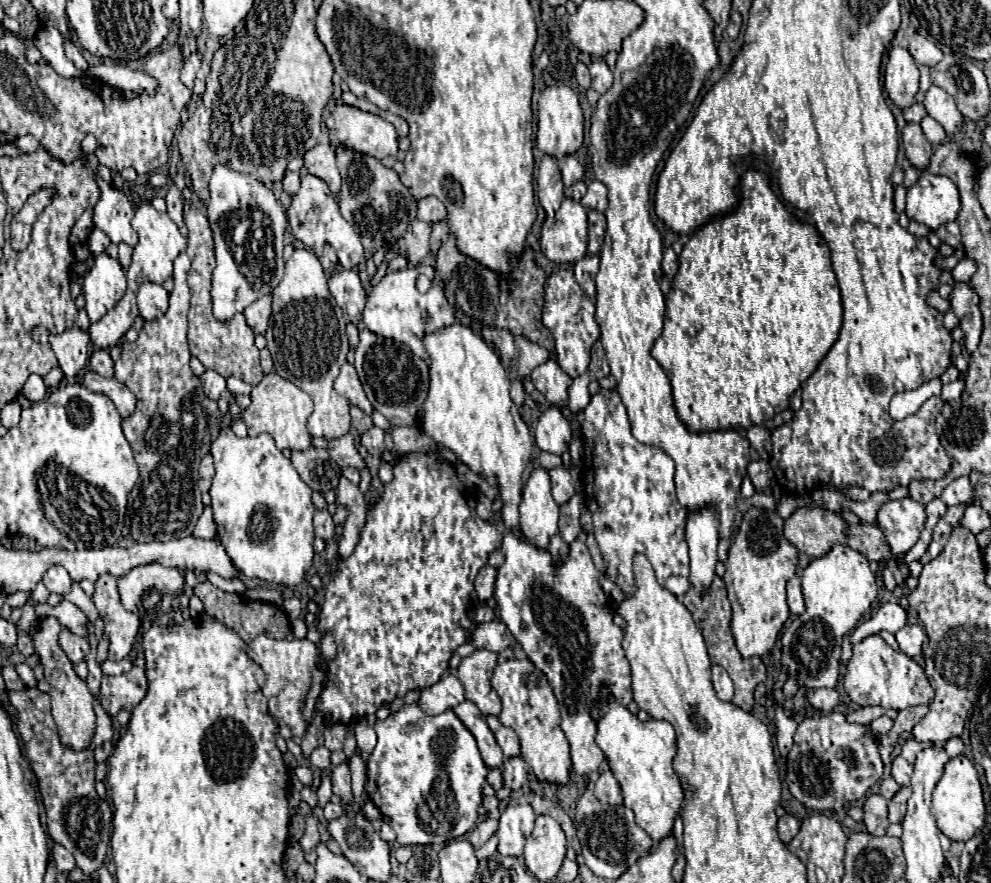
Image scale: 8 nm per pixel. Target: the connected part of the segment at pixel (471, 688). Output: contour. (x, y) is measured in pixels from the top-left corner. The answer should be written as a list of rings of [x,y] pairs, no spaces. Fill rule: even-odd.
[[[476,649],[472,655],[464,657],[458,667],[458,679],[466,687],[466,699],[476,703],[484,715],[498,715],[502,709],[500,695],[490,685],[496,657],[494,651]]]

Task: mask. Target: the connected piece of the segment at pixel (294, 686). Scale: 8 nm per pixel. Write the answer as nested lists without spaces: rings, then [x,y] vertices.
[[[256,637],[248,645],[248,657],[256,661],[264,673],[266,673],[266,685],[264,685],[264,695],[268,697],[268,709],[270,713],[278,719],[284,721],[290,729],[292,735],[304,737],[308,729],[308,721],[304,719],[304,703],[308,697],[308,691],[312,687],[312,671],[318,667],[318,649],[312,641],[308,639],[270,639],[270,637]]]

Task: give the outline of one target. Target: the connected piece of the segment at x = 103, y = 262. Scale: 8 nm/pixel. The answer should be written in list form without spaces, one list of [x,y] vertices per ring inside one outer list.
[[[106,253],[94,257],[94,265],[84,277],[82,293],[86,297],[86,311],[90,321],[100,321],[126,291],[126,275],[118,259]]]

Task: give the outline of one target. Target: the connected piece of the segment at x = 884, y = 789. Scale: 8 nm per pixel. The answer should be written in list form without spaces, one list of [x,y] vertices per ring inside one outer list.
[[[886,777],[886,779],[880,781],[880,795],[882,795],[886,801],[890,801],[898,789],[900,789],[900,785],[898,785],[892,777]]]

